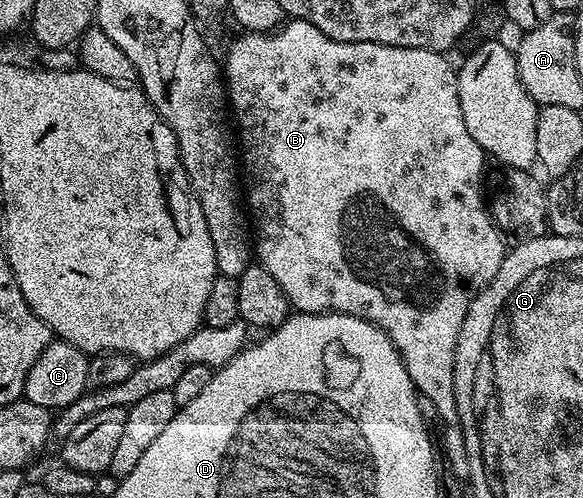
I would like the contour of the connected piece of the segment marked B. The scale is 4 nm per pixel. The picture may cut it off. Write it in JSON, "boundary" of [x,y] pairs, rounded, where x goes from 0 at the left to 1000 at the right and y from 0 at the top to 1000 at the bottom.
{"boundary":[[[497,38],[467,66],[425,66],[417,64],[415,74],[408,74],[395,90],[395,100],[384,114],[384,161],[391,189],[391,211],[398,221],[400,241],[405,245],[405,275],[412,285],[412,323],[419,333],[419,396],[425,406],[427,426],[432,430],[432,460],[439,470],[439,524],[453,534],[460,552],[480,568],[480,584],[496,600],[499,614],[515,629],[600,629],[607,637],[623,637],[628,645],[636,645],[645,657],[657,661],[666,673],[669,687],[683,701],[683,711],[690,717],[693,737],[700,753],[710,765],[710,777],[727,799],[729,811],[751,827],[751,837],[758,843],[758,894],[755,886],[755,910],[765,916],[763,932],[779,948],[779,956],[787,962],[804,960],[806,932],[803,930],[803,906],[796,898],[796,865],[789,849],[789,833],[782,817],[782,777],[779,775],[779,731],[782,729],[782,689],[789,681],[789,657],[796,657],[796,633],[803,633],[803,616],[810,600],[839,568],[851,544],[858,544],[858,528],[868,518],[871,492],[861,486],[861,476],[854,470],[854,460],[847,454],[847,444],[840,438],[840,428],[834,422],[834,404],[827,398],[827,380],[820,369],[827,363],[827,337],[837,325],[835,309],[827,305],[823,287],[810,279],[810,269],[803,265],[803,255],[796,249],[796,223],[789,223],[789,191],[786,189],[786,151],[780,133],[770,131],[760,108],[743,106],[732,98],[702,98],[700,94],[666,94],[652,86],[590,86],[588,82],[571,82],[556,70],[535,46]]]}

